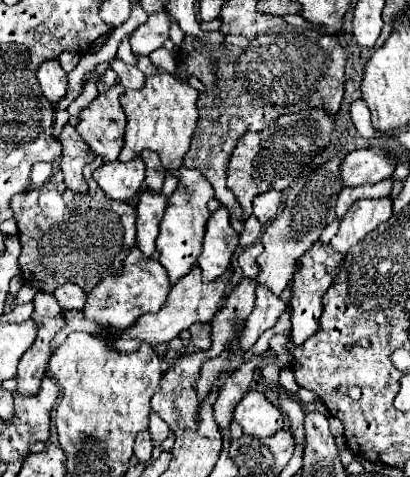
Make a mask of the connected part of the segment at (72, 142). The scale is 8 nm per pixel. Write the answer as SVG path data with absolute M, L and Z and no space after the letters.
M71 124L63 126L63 132L57 136L57 140L63 146L63 154L61 154L61 170L65 174L65 186L73 192L83 194L89 186L83 180L83 166L87 166L89 162L93 162L95 152L85 146L85 140L77 134L77 130Z

